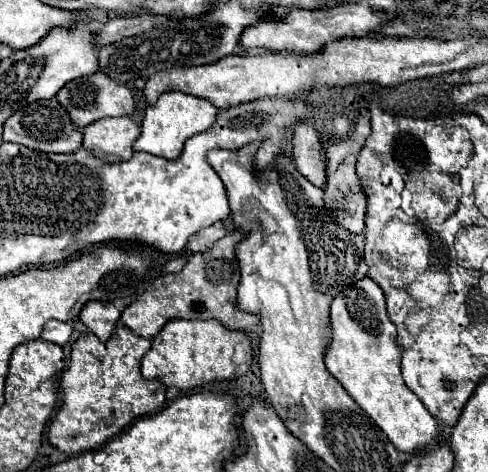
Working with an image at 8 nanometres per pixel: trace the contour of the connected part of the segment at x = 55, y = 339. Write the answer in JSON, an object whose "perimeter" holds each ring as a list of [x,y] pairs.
{"perimeter":[[[52,319],[52,321],[48,321],[44,325],[40,339],[50,341],[50,343],[56,343],[56,345],[64,345],[70,339],[70,335],[72,335],[70,323],[60,323],[60,321]]]}

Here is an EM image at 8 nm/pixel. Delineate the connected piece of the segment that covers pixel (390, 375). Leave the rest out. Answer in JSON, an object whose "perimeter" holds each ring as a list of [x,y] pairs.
{"perimeter":[[[364,277],[340,291],[330,305],[330,327],[332,337],[324,357],[328,371],[388,435],[394,447],[414,453],[434,445],[438,441],[440,427],[402,379],[396,325],[386,313],[382,289],[370,277]]]}

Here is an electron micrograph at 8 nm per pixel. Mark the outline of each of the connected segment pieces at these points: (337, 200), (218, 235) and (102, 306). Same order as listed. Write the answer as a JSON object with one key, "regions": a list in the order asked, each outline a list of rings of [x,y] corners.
{"regions":[[[[356,117],[354,123],[354,131],[348,139],[340,139],[334,141],[328,147],[328,165],[326,165],[326,173],[328,173],[328,185],[324,187],[326,193],[326,209],[330,211],[332,219],[336,223],[340,223],[344,229],[348,229],[350,233],[362,233],[364,231],[364,217],[366,217],[366,197],[362,193],[362,187],[358,185],[358,175],[356,175],[356,161],[358,155],[364,147],[366,137],[370,135],[370,119],[368,117]]],[[[218,221],[218,223],[212,223],[210,227],[204,227],[204,229],[200,229],[198,233],[194,233],[192,237],[190,237],[190,241],[188,241],[188,249],[192,251],[192,253],[204,253],[204,251],[208,251],[218,239],[222,239],[226,235],[226,229],[224,229],[224,225]]],[[[88,301],[80,313],[80,321],[100,339],[108,341],[112,331],[118,325],[122,309],[116,307],[112,301]]]]}

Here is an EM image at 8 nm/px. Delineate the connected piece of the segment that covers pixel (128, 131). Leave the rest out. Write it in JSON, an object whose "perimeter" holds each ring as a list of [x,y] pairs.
{"perimeter":[[[130,117],[100,119],[84,129],[82,147],[104,163],[120,163],[132,157],[132,143],[138,135],[140,127]]]}

